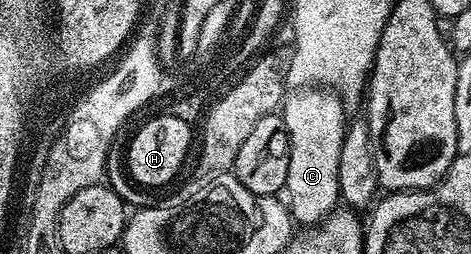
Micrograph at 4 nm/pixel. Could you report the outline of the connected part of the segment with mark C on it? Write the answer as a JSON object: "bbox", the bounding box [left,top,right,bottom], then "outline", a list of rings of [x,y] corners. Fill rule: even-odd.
{"bbox":[282,86,346,225],"outline":[[[304,86],[287,97],[282,105],[286,130],[290,134],[290,174],[286,204],[297,225],[319,224],[337,207],[338,158],[346,131],[346,105],[335,92],[319,86]]]}

